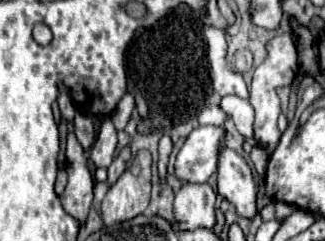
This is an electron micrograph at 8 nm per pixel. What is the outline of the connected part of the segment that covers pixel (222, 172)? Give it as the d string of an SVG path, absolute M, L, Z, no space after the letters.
M229 147L219 149L217 163L217 191L231 201L241 217L253 219L257 213L257 187L247 161Z

